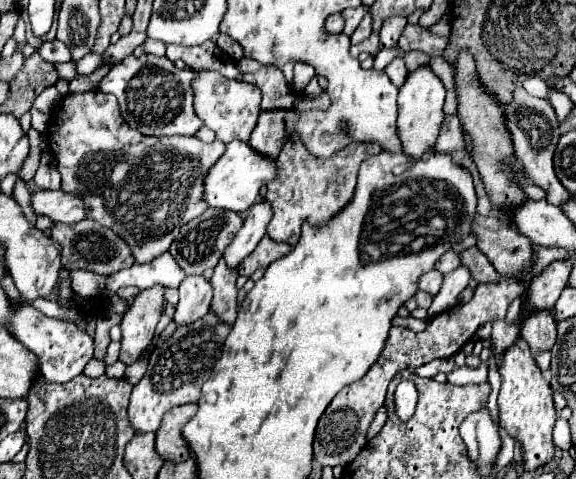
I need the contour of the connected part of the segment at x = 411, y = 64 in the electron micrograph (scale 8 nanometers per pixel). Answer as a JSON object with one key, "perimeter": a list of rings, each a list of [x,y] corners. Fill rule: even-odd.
{"perimeter":[[[407,52],[404,61],[409,72],[415,71],[421,64],[429,66],[429,56],[421,54],[421,52]]]}

